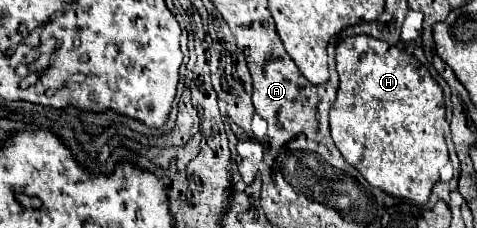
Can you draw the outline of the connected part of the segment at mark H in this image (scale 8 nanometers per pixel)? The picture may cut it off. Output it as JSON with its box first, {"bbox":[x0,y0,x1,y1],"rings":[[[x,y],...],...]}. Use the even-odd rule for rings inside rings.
{"bbox":[329,35,447,205],"rings":[[[357,35],[341,40],[335,48],[336,70],[339,75],[337,99],[329,111],[331,137],[349,165],[385,193],[401,199],[409,199],[417,205],[429,201],[431,189],[437,183],[443,165],[447,165],[447,143],[445,143],[445,103],[443,89],[431,77],[429,69],[419,63],[413,55],[379,41],[369,35]]]}

